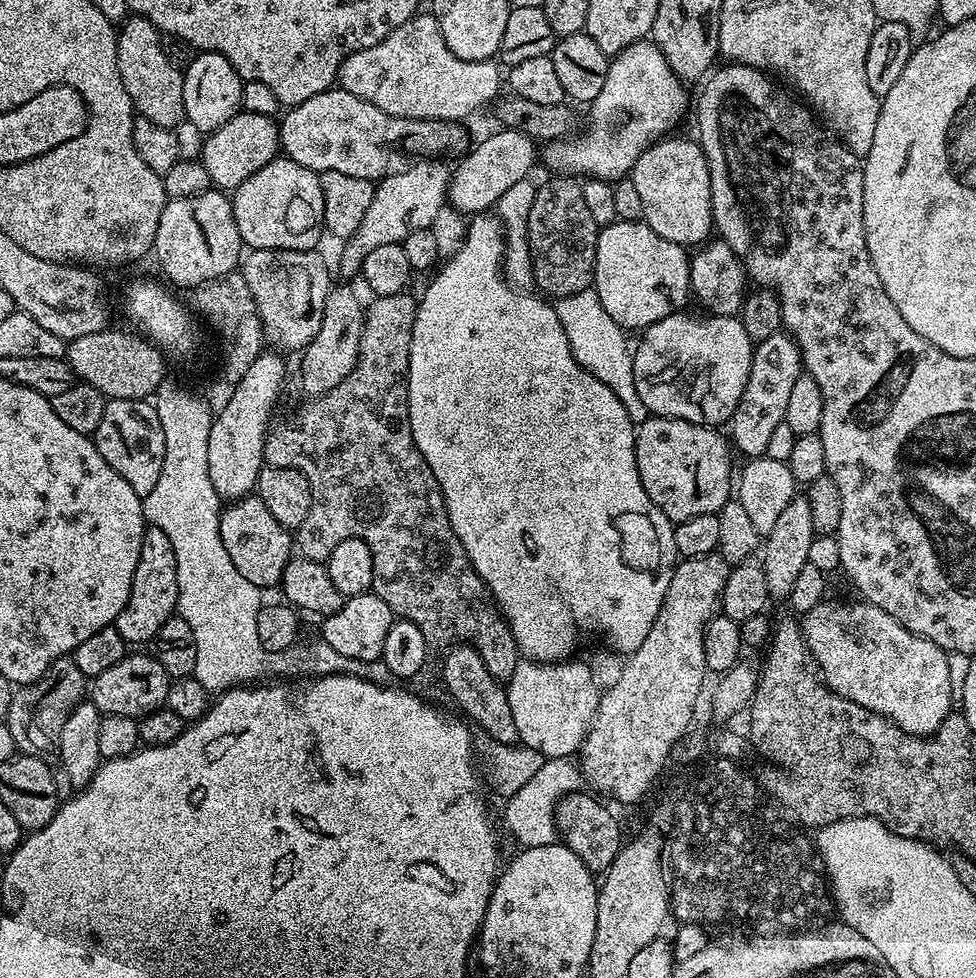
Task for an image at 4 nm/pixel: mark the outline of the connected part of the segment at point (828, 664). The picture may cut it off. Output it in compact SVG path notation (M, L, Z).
M863 599L848 600L845 604L831 604L825 602L814 606L814 610L803 613L802 627L804 630L804 640L808 644L808 648L812 651L812 658L816 661L816 667L831 692L837 692L842 698L850 698L852 702L858 702L858 706L866 706L866 710L877 712L879 716L885 716L886 719L892 720L899 726L903 732L911 736L932 736L942 726L942 722L953 711L954 699L951 694L950 684L950 666L948 665L949 653L944 652L934 642L930 642L926 638L922 638L918 634L914 634L910 630L906 630L906 626L902 626L902 622L898 622L890 614L886 614L886 610L882 610L878 606L865 602Z

